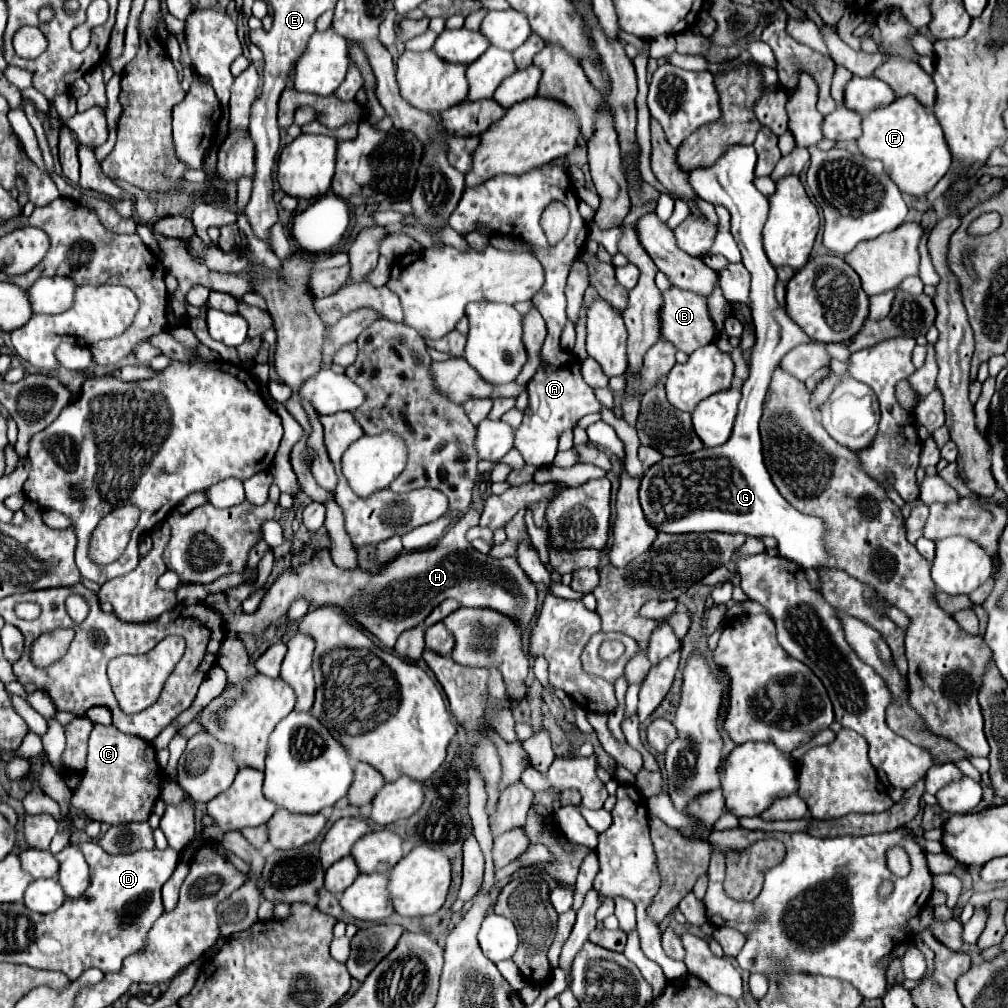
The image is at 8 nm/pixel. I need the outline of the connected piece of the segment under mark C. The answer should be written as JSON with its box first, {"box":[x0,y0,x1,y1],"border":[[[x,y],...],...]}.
{"box":[70,725,162,825],"border":[[[94,725],[88,741],[88,765],[82,775],[82,781],[76,789],[72,789],[70,805],[78,813],[86,815],[90,821],[100,821],[108,825],[122,825],[122,823],[136,823],[136,821],[148,821],[154,803],[160,799],[162,791],[162,769],[156,761],[154,747],[134,735],[126,735],[118,731],[114,725]]]}

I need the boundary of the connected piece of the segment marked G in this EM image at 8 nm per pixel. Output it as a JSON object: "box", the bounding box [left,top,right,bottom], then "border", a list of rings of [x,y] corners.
{"box":[640,145,836,569],"border":[[[732,145],[724,157],[720,157],[710,169],[704,171],[692,171],[688,177],[688,183],[692,185],[694,193],[712,203],[712,205],[724,205],[732,215],[732,235],[742,251],[742,263],[752,275],[752,323],[756,329],[756,345],[750,353],[750,377],[742,385],[742,401],[738,407],[738,417],[734,421],[734,431],[730,439],[720,447],[704,447],[690,455],[678,455],[678,457],[664,457],[656,465],[652,465],[646,475],[642,477],[640,485],[640,505],[644,509],[646,519],[652,527],[664,533],[692,533],[692,531],[726,531],[726,533],[744,533],[752,537],[774,537],[778,541],[778,551],[784,559],[794,561],[802,569],[828,569],[836,567],[836,557],[828,553],[826,545],[826,527],[820,517],[804,515],[778,493],[774,487],[762,457],[762,441],[758,423],[762,417],[762,405],[772,381],[774,369],[778,369],[782,357],[794,349],[800,343],[812,343],[814,339],[808,337],[788,315],[782,307],[778,307],[774,299],[774,285],[776,285],[776,269],[768,261],[764,247],[762,247],[762,227],[768,217],[768,199],[754,187],[754,167],[756,167],[756,151],[752,145]]]}

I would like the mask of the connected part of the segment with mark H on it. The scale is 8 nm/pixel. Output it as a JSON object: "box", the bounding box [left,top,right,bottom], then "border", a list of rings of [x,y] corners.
{"box":[204,509,538,649],"border":[[[468,509],[456,523],[450,525],[448,533],[438,539],[438,543],[426,551],[414,551],[398,557],[384,569],[376,573],[366,573],[364,569],[342,571],[338,569],[330,553],[318,553],[310,563],[300,565],[294,573],[282,573],[266,597],[266,619],[260,611],[248,615],[242,611],[230,611],[226,597],[208,595],[204,603],[210,609],[216,609],[224,617],[224,625],[230,633],[264,633],[262,629],[280,621],[290,603],[298,597],[308,597],[308,601],[316,607],[320,605],[338,605],[344,609],[354,621],[358,621],[366,631],[376,635],[386,649],[392,649],[396,639],[412,627],[424,623],[424,619],[432,613],[436,605],[444,599],[456,599],[464,607],[486,607],[510,617],[520,625],[522,633],[528,631],[536,609],[538,609],[538,593],[534,581],[526,575],[526,571],[518,565],[516,557],[496,559],[480,553],[466,539],[466,531],[480,521],[480,513],[476,509]]]}

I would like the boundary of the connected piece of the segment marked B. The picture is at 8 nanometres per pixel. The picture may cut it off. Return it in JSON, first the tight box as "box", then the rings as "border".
{"box":[658,285,716,355],"border":[[[672,285],[668,291],[662,291],[662,299],[664,301],[662,301],[662,307],[658,313],[658,317],[660,317],[660,339],[670,341],[676,349],[684,351],[686,355],[690,355],[698,347],[704,347],[704,345],[714,341],[716,325],[712,321],[710,311],[708,311],[706,297],[700,297],[698,293],[678,289]]]}

